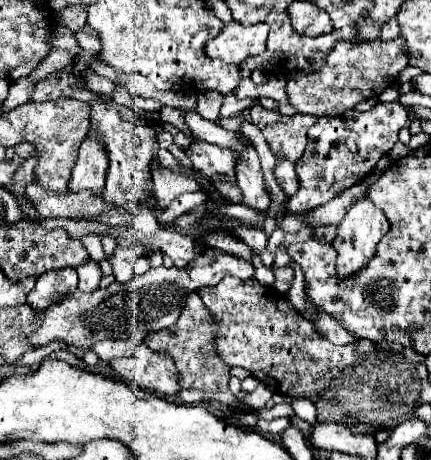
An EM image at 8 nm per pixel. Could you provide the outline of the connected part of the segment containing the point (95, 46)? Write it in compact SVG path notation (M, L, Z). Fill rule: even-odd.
M86 27L78 29L78 31L74 33L74 37L76 37L76 41L78 41L78 45L80 45L82 49L86 49L86 51L94 51L94 53L100 51L100 41L98 41L92 33L88 33Z

